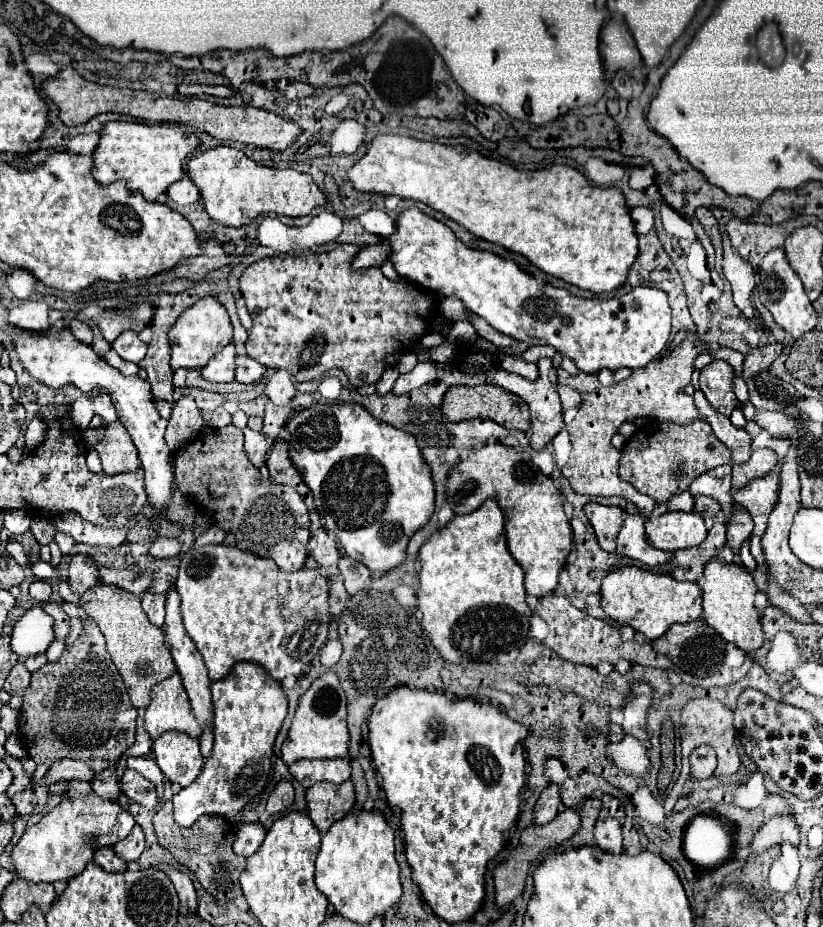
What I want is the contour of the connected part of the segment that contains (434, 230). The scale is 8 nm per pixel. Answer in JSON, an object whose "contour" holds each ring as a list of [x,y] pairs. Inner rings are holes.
{"contour":[[[412,207],[398,215],[396,231],[388,237],[390,255],[388,259],[394,263],[400,277],[412,279],[414,283],[436,291],[444,297],[458,297],[466,309],[474,311],[482,319],[486,319],[496,331],[524,341],[528,347],[534,345],[552,345],[564,357],[570,357],[580,371],[584,373],[598,373],[600,369],[608,367],[612,371],[630,367],[638,369],[652,361],[664,345],[668,343],[670,335],[670,305],[668,295],[654,287],[636,287],[632,293],[622,295],[620,299],[582,299],[572,295],[568,289],[558,289],[554,285],[540,285],[528,273],[524,273],[518,263],[510,259],[502,259],[490,251],[478,251],[466,247],[460,239],[454,237],[452,229],[444,223],[428,217],[420,209]]]}

